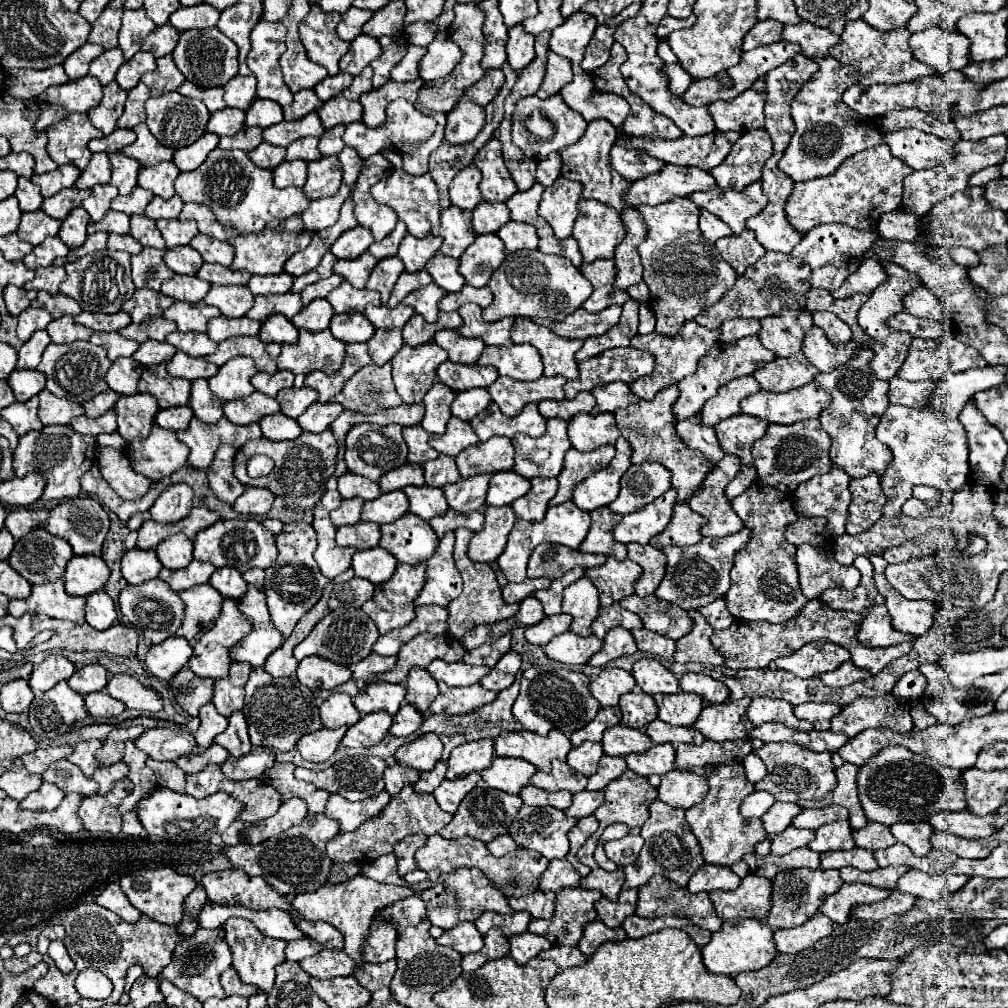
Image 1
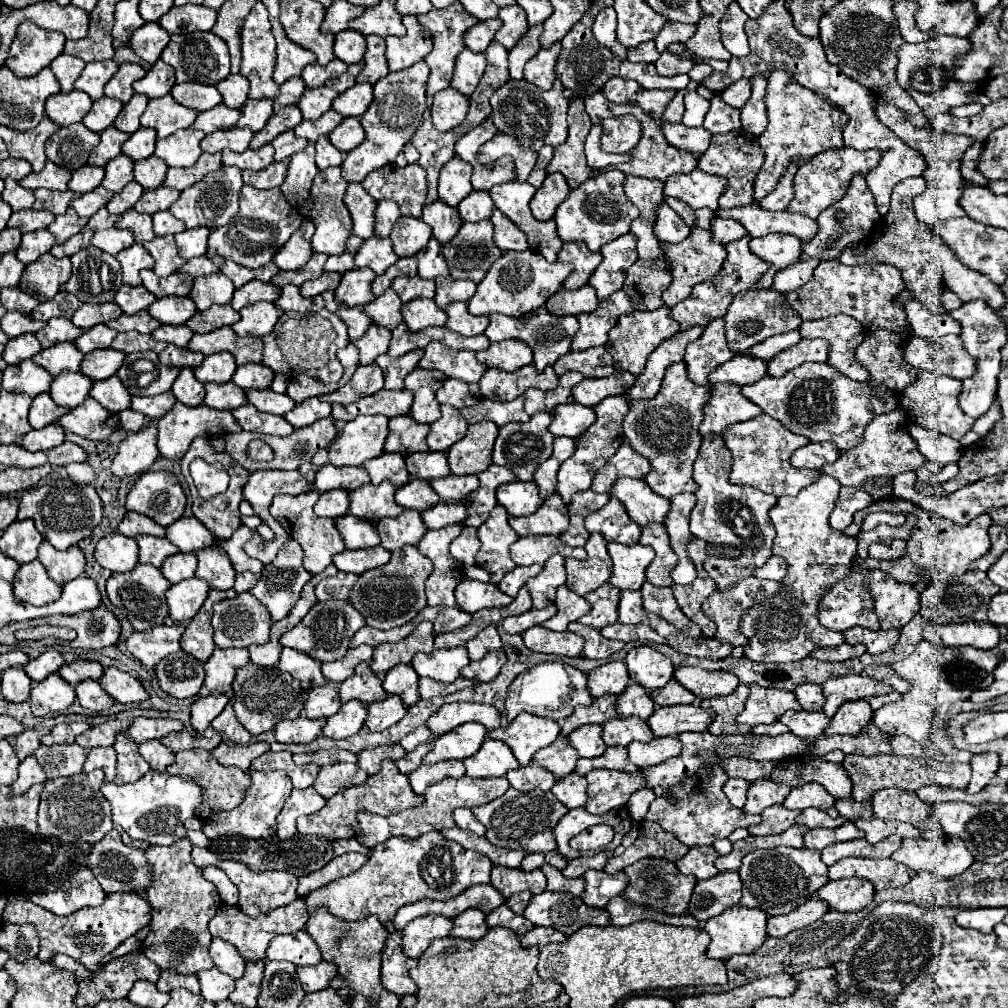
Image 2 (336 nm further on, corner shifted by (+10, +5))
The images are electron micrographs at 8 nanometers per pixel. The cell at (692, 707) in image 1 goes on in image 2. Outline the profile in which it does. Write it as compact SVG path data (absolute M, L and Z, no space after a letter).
M671 678L663 688L649 692L653 702L660 707L675 706L675 704L693 704L695 694L683 688L675 678Z

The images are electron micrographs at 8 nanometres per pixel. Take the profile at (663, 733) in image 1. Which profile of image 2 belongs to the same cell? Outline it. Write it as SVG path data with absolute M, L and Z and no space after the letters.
M665 706L657 708L647 720L655 736L673 736L681 732L705 732L713 716L701 706Z

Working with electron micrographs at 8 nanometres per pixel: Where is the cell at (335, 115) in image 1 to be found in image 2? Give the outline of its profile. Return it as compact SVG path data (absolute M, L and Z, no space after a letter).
M319 86L315 90L307 88L305 96L301 96L297 106L305 120L313 120L313 118L319 118L321 114L325 114L327 110L331 110L331 100L335 96L337 96L337 92L333 92L327 86Z

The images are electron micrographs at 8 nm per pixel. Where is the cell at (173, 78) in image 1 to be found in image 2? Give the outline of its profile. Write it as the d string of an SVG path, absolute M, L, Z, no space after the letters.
M159 58L153 64L153 68L145 74L145 78L141 78L133 84L133 88L135 88L135 92L145 94L147 98L159 98L159 96L169 94L173 84L175 84L173 68Z

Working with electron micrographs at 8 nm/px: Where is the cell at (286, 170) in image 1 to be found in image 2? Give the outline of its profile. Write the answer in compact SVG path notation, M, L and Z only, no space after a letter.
M289 160L273 162L265 170L243 170L243 182L253 188L277 188L283 184L289 168Z

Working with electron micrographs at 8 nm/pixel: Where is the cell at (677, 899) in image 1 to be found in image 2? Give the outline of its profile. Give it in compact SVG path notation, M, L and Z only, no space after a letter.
M645 858L645 860L639 860L637 864L631 864L629 868L625 868L625 874L629 878L627 890L623 894L627 900L631 900L639 906L647 906L655 912L665 912L669 916L681 916L687 912L691 892L693 892L697 878L677 872L677 866L673 862L661 860L661 858Z

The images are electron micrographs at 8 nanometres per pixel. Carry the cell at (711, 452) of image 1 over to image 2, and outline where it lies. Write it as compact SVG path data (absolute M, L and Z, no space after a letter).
M723 318L713 320L703 336L687 346L685 352L685 366L687 366L687 376L693 384L697 386L707 386L709 372L713 372L717 366L733 358L733 352L729 352L727 342L725 342L725 332L723 332Z

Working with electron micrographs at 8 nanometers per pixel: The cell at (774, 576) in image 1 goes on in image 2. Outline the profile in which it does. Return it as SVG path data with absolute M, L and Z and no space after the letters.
M703 440L699 456L693 464L693 480L697 482L697 504L691 510L691 534L705 542L721 542L739 548L739 556L731 560L707 560L705 570L715 580L719 592L731 590L739 580L753 576L759 564L771 558L771 544L775 538L773 524L767 512L775 506L777 498L751 486L729 484L733 460L723 440Z

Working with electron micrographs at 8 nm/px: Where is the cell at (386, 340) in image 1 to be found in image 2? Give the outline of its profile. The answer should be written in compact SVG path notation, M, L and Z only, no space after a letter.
M371 324L369 330L359 340L353 342L359 348L361 364L373 364L379 354L387 352L389 340L391 340L391 330L389 328L381 328L377 324Z

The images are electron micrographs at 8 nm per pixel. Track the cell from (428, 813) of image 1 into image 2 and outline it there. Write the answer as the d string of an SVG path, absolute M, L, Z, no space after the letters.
M385 760L381 772L377 772L375 776L371 776L363 786L357 788L347 788L345 792L337 792L337 796L329 798L327 804L311 814L311 816L301 816L301 820L297 820L297 830L299 834L315 834L315 836L323 836L327 840L339 840L339 838L353 838L355 830L357 830L357 814L359 812L369 812L369 814L379 814L379 816L391 816L397 812L403 812L407 808L415 808L415 806L423 806L425 798L417 796L407 780L405 774L401 774L395 766L393 760Z

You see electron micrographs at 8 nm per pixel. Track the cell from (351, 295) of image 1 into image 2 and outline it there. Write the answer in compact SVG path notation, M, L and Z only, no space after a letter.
M355 268L347 270L341 276L341 284L335 290L335 298L339 304L347 306L365 306L375 296L371 292L371 282L375 280L375 272L369 268Z

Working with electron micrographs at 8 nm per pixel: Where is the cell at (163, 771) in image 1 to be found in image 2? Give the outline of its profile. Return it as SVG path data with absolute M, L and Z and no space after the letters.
M159 740L139 744L139 752L149 762L151 770L157 770L157 772L165 772L167 766L173 764L175 760L175 754L169 748L165 748Z

